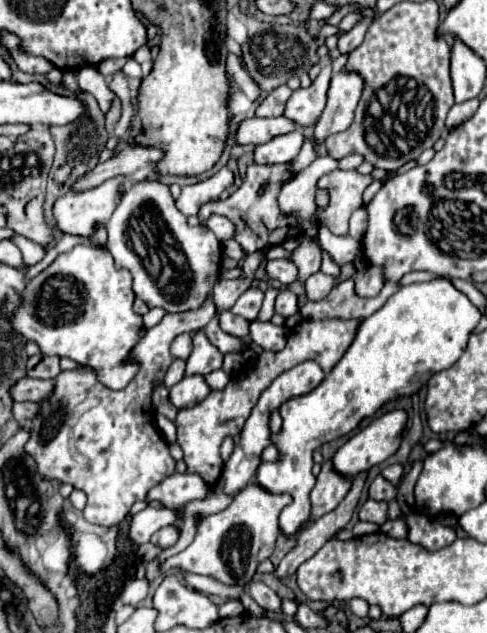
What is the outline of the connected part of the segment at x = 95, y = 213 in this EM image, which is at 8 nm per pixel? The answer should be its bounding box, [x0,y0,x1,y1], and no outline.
[53,176,121,236]

